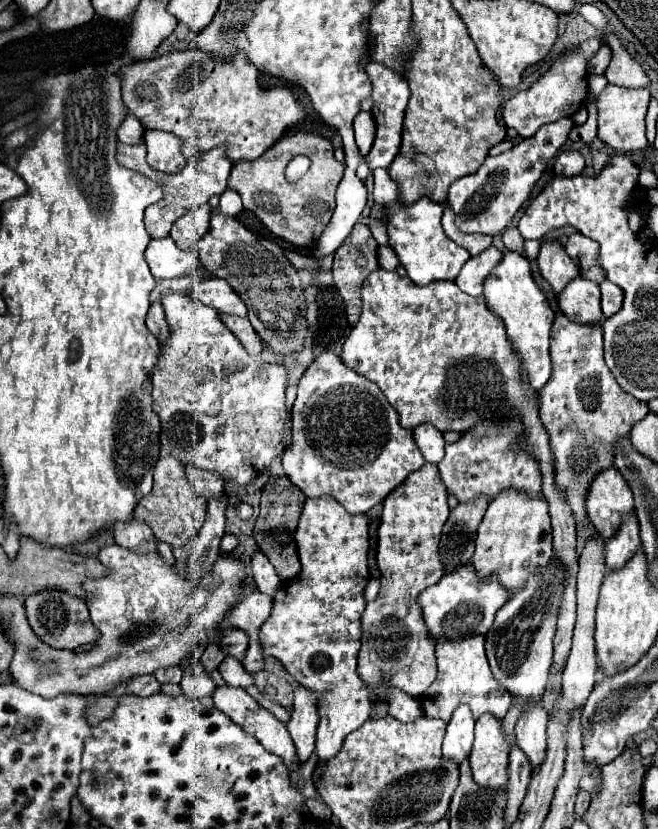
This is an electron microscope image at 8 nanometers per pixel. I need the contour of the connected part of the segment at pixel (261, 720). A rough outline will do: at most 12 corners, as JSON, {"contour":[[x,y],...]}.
{"contour":[[218,687],[212,699],[266,751],[296,771],[286,725],[244,689]]}

